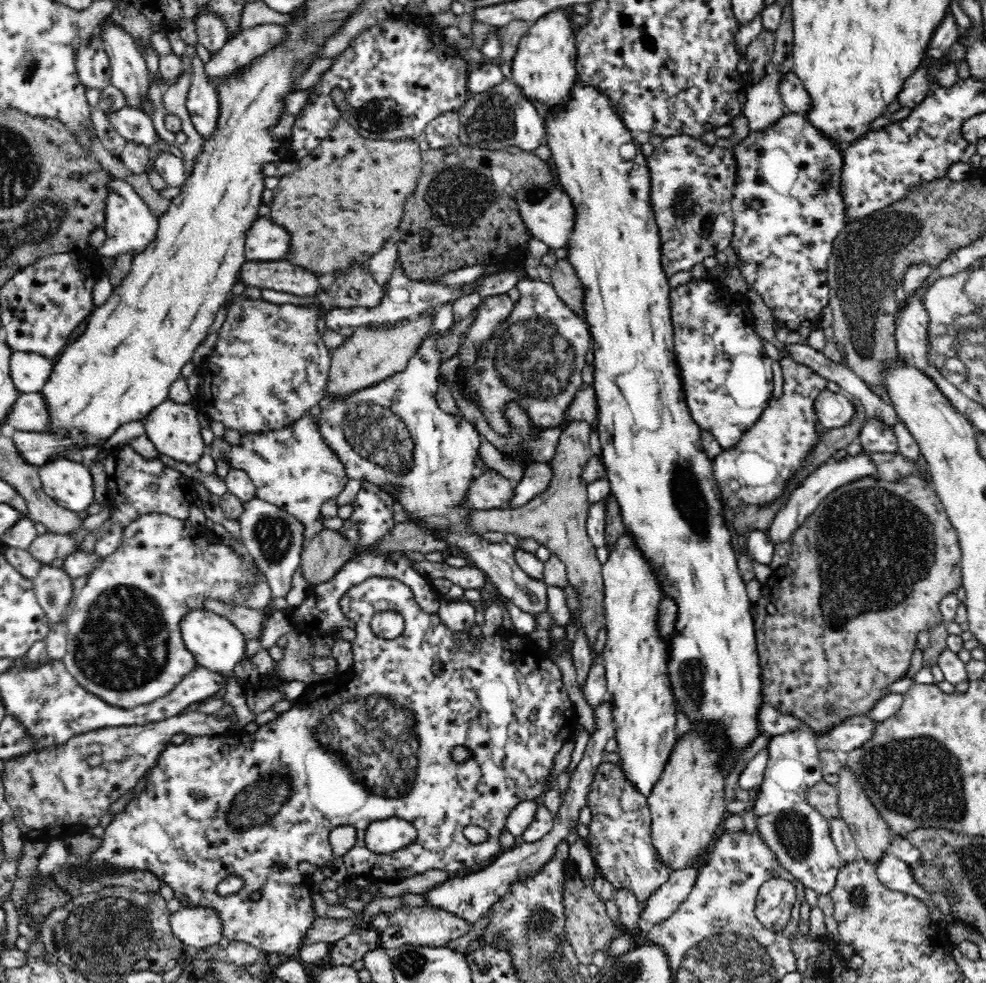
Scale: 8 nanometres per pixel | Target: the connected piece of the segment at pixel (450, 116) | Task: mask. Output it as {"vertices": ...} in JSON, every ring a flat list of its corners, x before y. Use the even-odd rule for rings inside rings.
{"vertices":[[445,112,428,123,426,128,426,140,430,149,447,149,452,142,458,140,460,130,459,114,457,112]]}

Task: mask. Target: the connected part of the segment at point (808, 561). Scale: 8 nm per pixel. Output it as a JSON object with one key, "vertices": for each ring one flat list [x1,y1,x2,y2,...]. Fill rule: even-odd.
{"vertices":[[910,475,897,481,865,476,836,488,822,500,822,504,818,504,818,508,804,520,804,524,800,524,789,543,792,553,787,564,774,570,773,580,761,584,760,599,753,602,756,611,756,618,753,618,755,637,762,673,761,689,765,700,770,702,772,707,803,720,814,735,822,735,822,732,828,732,846,718,866,714,880,698,886,696,886,688,902,679,910,668,910,658,916,650,918,632,928,631,932,626,943,623,944,617,939,609,941,600,947,594,956,593,963,584,960,541,937,492,922,477]]}

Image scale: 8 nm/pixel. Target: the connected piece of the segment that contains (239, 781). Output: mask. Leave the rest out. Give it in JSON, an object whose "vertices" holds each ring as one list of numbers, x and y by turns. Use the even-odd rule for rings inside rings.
{"vertices":[[370,577,363,583,357,584,349,588,344,596,340,598,340,608,342,612,354,622,354,630,356,631,356,637,352,640,351,646,353,651,353,663,350,669,344,672,338,672,337,675,332,675,324,679,319,679,317,682,309,684,306,693,296,700,292,704,288,711,282,712,274,720,260,725,259,728,253,732,236,731,234,733,221,733,218,736,194,736,189,737,180,746,176,744,169,744,166,749,160,754,157,759,155,766,147,774,148,782,146,782,146,788,139,792,138,798,133,798,128,802,128,806,124,812,120,812,113,817,112,822,105,827,104,835,101,838,100,846,89,856,85,856,81,866,84,867,86,873,90,875,100,875,103,871,148,871,152,875,168,884,177,896,187,896,190,900,190,904,198,908,211,908,217,912,222,923,222,934,226,936,228,940,245,942,261,950,264,956,283,956,287,957,298,952,301,942,305,937,305,932,310,928,312,922,317,917,312,906,311,895,308,889,308,885,304,883,305,877,301,875,298,864,300,862,310,862,316,864,319,868,324,866,326,862,330,862,336,854,331,847,329,841,329,834,333,828,337,826,352,825,356,828,356,844,352,850,348,850,344,857,345,868,348,870,350,876,367,876,370,878,385,878,389,880,402,881,407,878,411,878,428,870,440,870,445,871,450,877,466,876,467,874,480,871,484,866,492,863,503,851,500,845,500,834,506,832,506,819,515,806,518,806,520,802,524,801,535,801,536,798,544,796,544,785,546,781,552,776,552,770,554,768,555,756,562,750,564,744,568,741,574,741,576,732,578,732,579,721,577,720,576,711,572,701,570,700,568,691,563,683,563,674,561,673,560,667,544,667,538,668,538,656,534,654,512,654,512,629,506,629,504,634,498,636,495,633,492,636,482,638,477,636,472,638,468,635,468,632,462,630,462,632,454,632,450,628,446,628,444,622,440,620,437,614,428,614,424,611,421,606,415,600,415,596,411,591,411,588,406,586,403,582,394,578,380,578],[384,610,390,610,397,612,404,619,404,628,402,634,393,639,384,639,376,636,372,627,370,627,370,620,374,614,378,612,384,612],[434,664,440,664,442,666,442,674,434,675,432,673,432,666],[389,697,393,702,397,702,402,710,406,712,406,718,402,718,402,726,394,726,394,722,388,722,386,718,379,724,383,728,412,728,412,736,418,737,418,766,416,766,416,780,414,784,409,788,408,792,402,793,396,798,387,798,387,796,378,796,376,793,370,791,370,788,366,787,359,778,355,778,355,774,351,772,351,768,343,765,339,765,338,761,333,756,328,756,325,753,325,746,321,744,315,736,312,734,312,730,316,730,316,725,322,722,324,716,330,717,330,714,342,704,342,702,348,702,348,700,356,700,356,698,379,698],[456,746,468,746,471,758,466,763,458,764,452,760,452,750],[280,777,280,784,286,784,289,788,288,802,284,802,280,806,280,812,276,812,274,818,270,818,269,821,263,823,251,824,248,829,238,829,234,825,228,823,229,817,231,816,232,806,237,798,238,794,242,790,246,790,248,787,252,787,261,781,268,781],[395,817,402,820,408,820,412,822,414,828,417,830,417,837,414,842,411,842,407,847,401,848,396,852,391,853,376,853,366,847,364,843,364,834,366,834,366,828,376,822,376,820,386,820,388,818],[469,824,475,824,481,826,487,832,487,839,478,844,470,842,466,839,466,836,462,833,462,830],[277,863,284,863,284,869,274,869,271,867,278,867],[230,875,236,875,244,879,244,887,235,894,229,894,221,896,217,891,217,885,222,882,225,878],[261,891,261,896,256,900,252,898,256,892]]}

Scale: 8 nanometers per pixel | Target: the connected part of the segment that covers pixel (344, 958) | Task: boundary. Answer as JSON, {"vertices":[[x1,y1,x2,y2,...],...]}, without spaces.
{"vertices":[[369,925,331,944,326,961,334,966,351,966,356,960,363,960,366,952,380,947,380,933]]}

